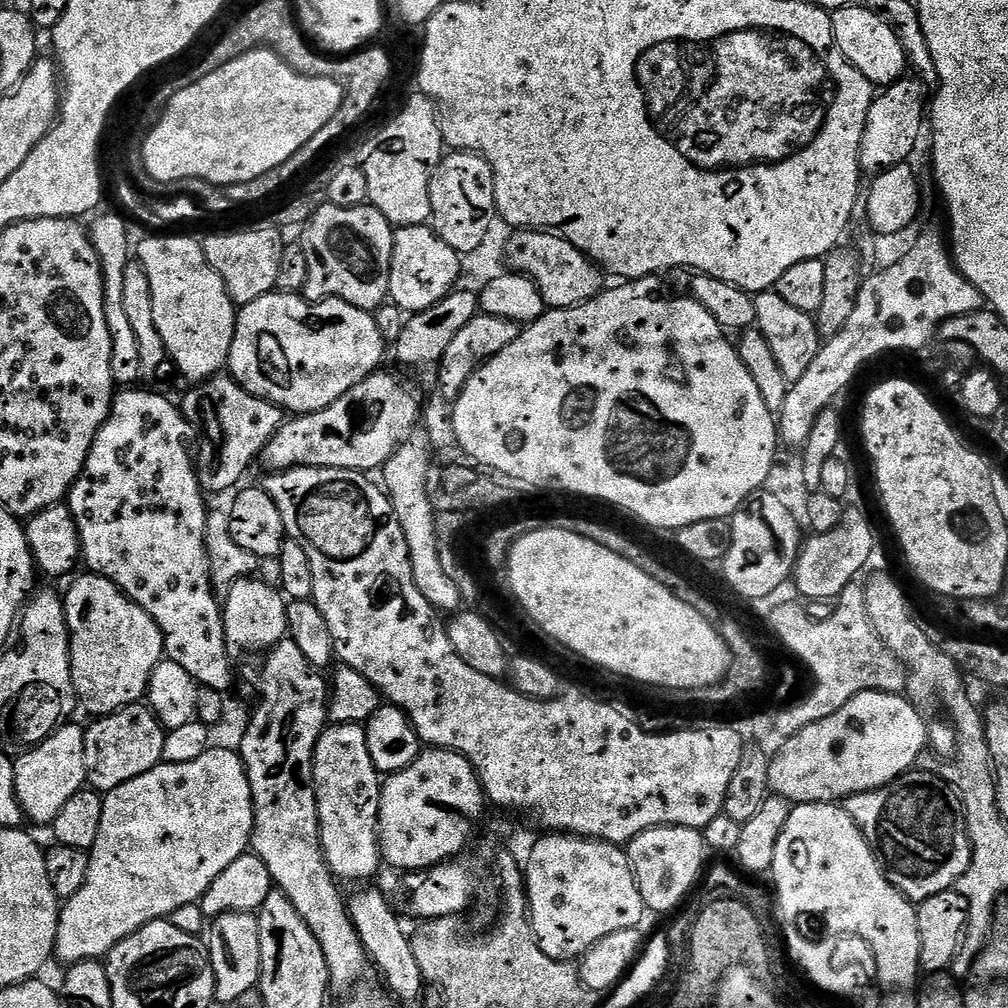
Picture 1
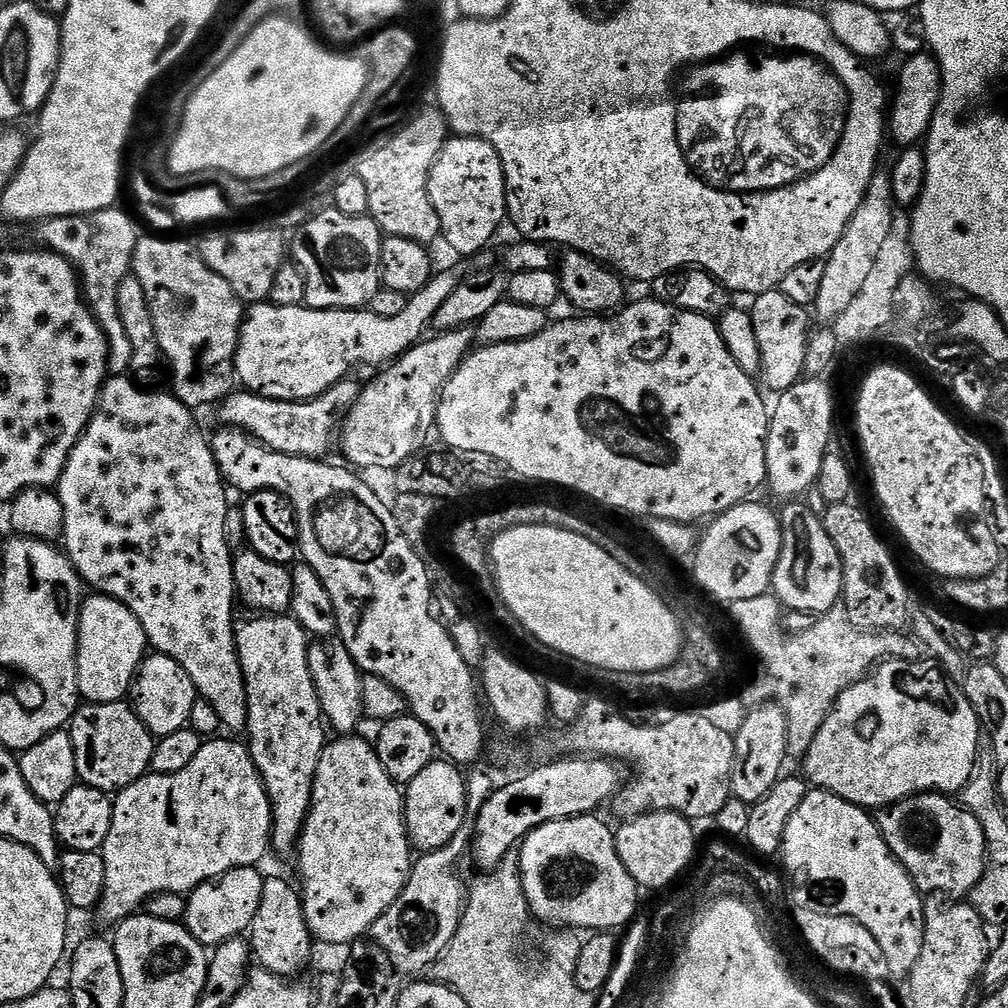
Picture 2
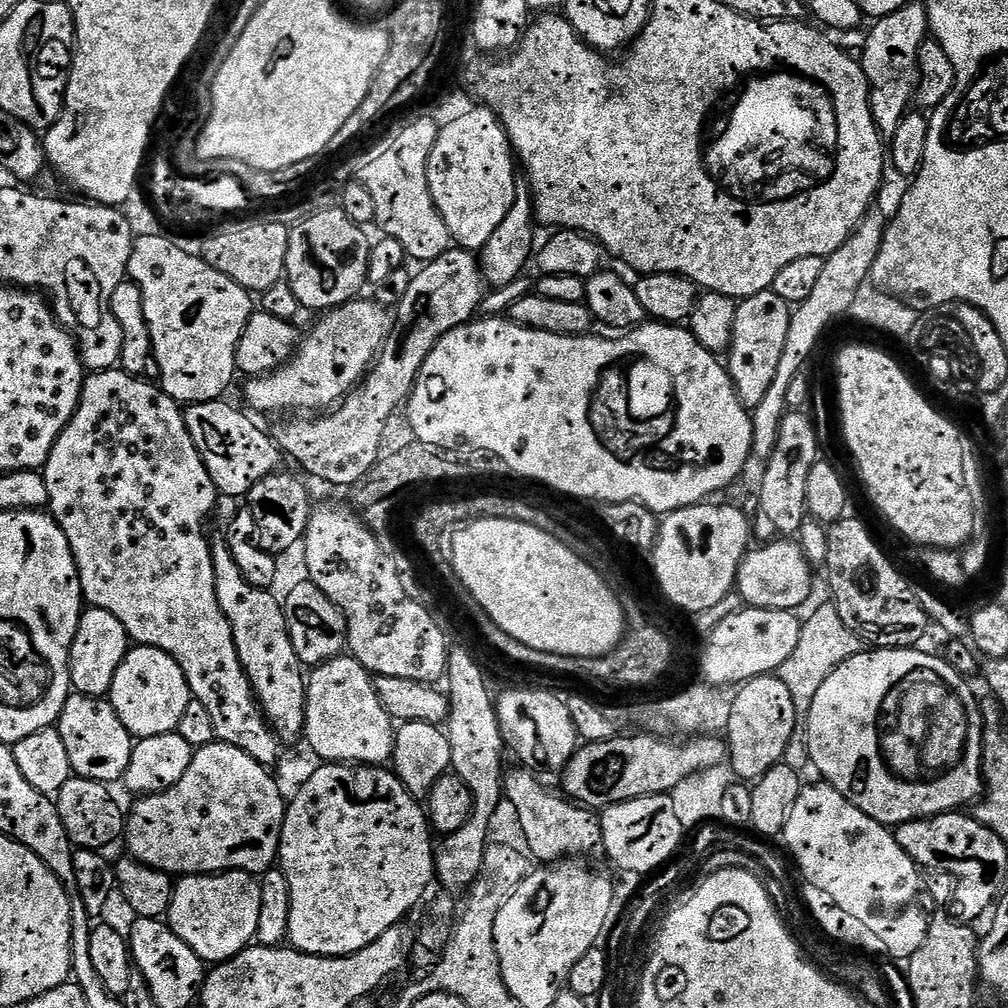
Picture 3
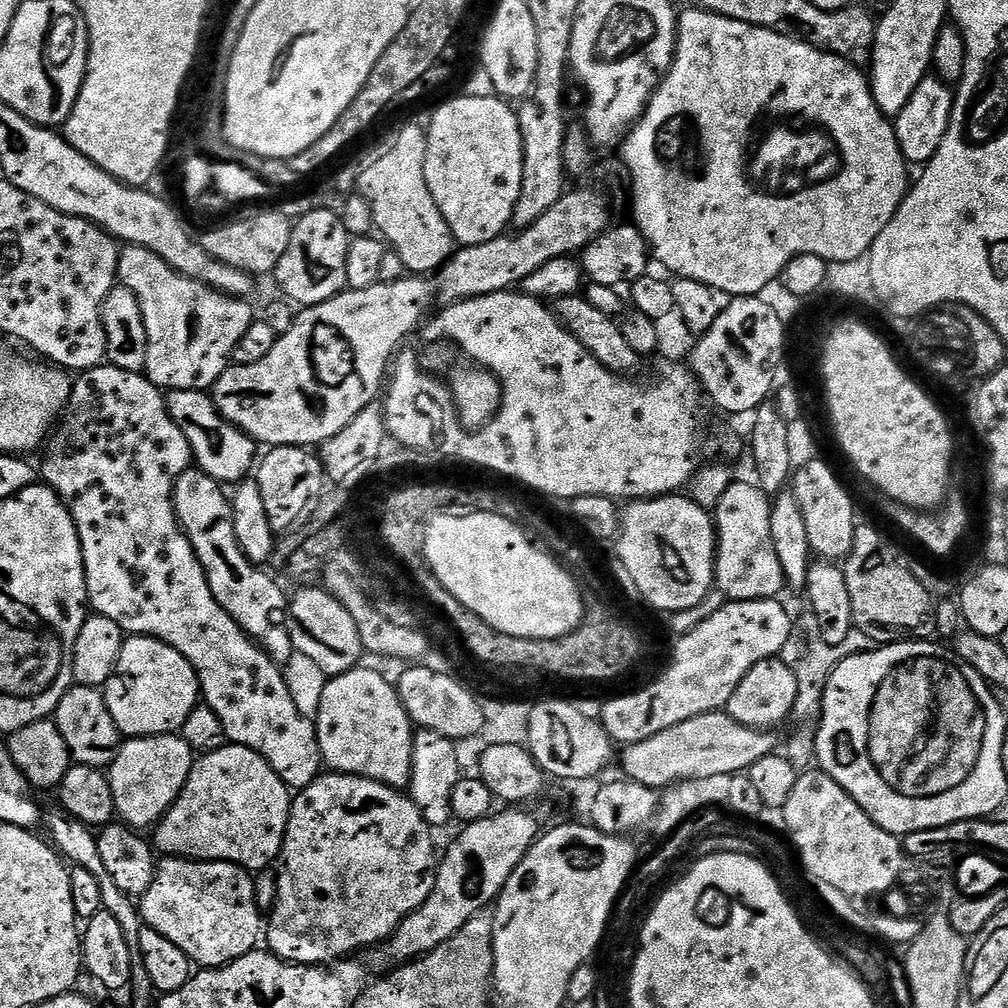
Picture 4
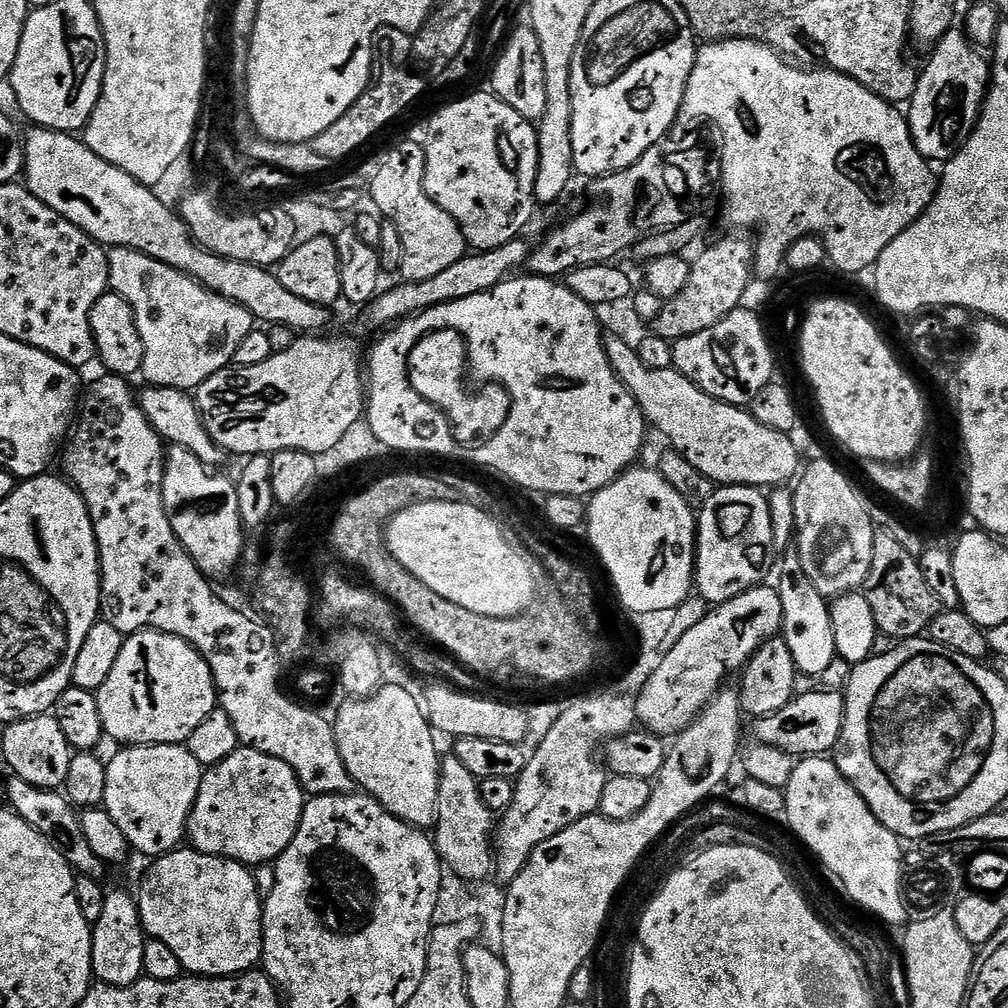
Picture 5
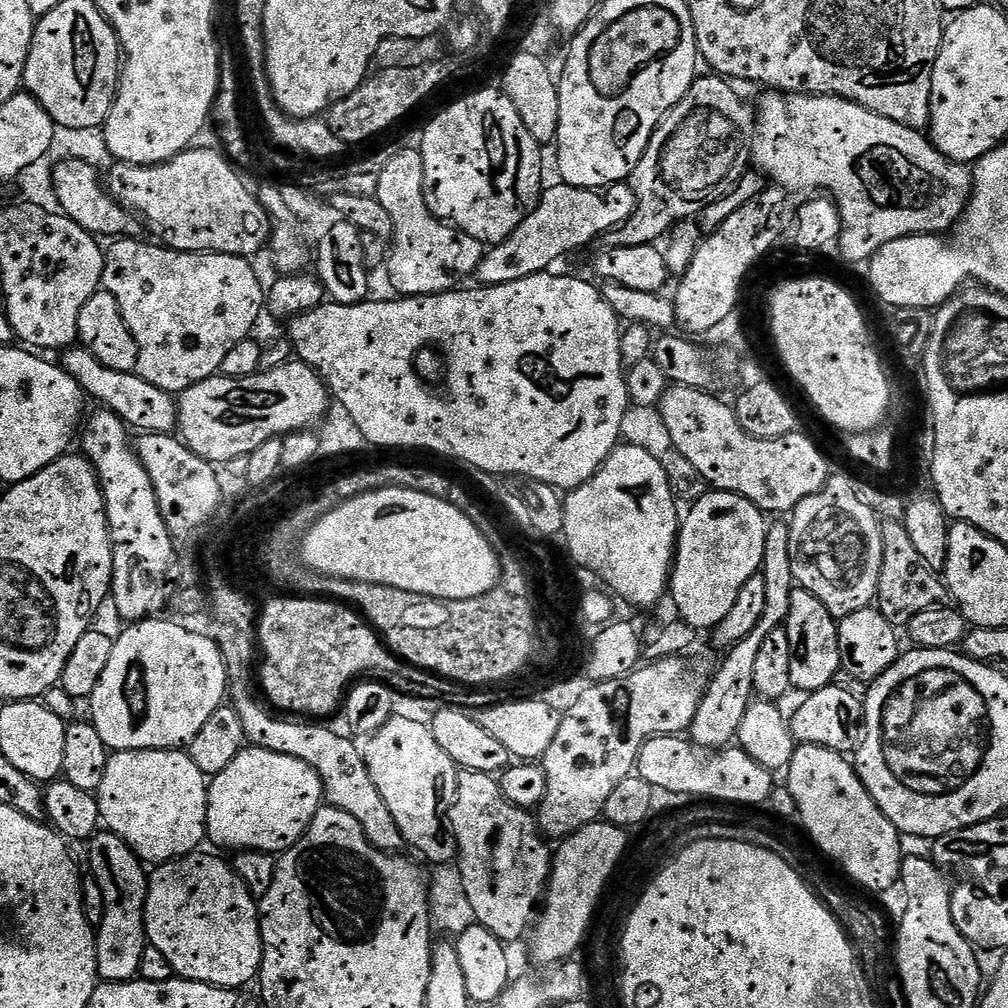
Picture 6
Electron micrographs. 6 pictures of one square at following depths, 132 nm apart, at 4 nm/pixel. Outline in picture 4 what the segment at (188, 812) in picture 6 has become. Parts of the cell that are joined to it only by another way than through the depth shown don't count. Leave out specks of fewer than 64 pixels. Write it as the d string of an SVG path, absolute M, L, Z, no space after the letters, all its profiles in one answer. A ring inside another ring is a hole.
M179 734L163 736L133 736L125 739L120 745L114 762L109 764L106 775L110 782L110 790L114 794L116 816L133 830L151 829L160 823L162 817L172 808L172 803L186 786L186 778L194 763L194 753L191 746Z

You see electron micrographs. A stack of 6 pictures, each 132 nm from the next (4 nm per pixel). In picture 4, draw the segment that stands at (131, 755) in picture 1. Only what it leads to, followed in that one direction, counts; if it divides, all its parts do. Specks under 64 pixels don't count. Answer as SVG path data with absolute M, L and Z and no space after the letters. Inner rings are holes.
M81 684L69 688L58 702L54 722L66 742L69 757L75 763L104 770L114 762L122 743L122 734L106 706L101 689L87 688Z

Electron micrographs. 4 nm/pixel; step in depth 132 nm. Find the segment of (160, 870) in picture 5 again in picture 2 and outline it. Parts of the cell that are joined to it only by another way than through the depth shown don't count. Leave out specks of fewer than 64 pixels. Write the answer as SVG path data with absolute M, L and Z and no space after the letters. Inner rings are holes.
M259 867L235 868L218 878L210 878L202 882L193 892L187 893L184 905L183 925L188 933L200 944L215 946L225 944L228 940L243 937L249 931L254 922L254 914L258 914L258 902L262 902L262 890L264 889L265 873L260 873Z

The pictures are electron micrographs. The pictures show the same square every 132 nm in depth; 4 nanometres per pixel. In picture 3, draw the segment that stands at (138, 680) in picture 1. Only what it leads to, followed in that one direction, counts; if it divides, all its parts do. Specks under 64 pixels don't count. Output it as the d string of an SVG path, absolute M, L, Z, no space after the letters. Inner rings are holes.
M85 607L80 614L78 630L70 650L70 678L72 687L79 695L104 698L112 691L114 674L122 666L130 647L128 631L110 614L101 608Z

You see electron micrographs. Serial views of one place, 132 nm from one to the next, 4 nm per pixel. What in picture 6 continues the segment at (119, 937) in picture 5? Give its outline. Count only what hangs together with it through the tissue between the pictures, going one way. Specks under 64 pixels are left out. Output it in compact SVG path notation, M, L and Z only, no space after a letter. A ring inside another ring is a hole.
M97 831L87 848L88 856L92 859L91 875L102 886L104 917L95 929L99 979L104 982L135 980L139 977L146 947L144 907L148 897L149 873L144 872L145 865L130 845L110 831Z

